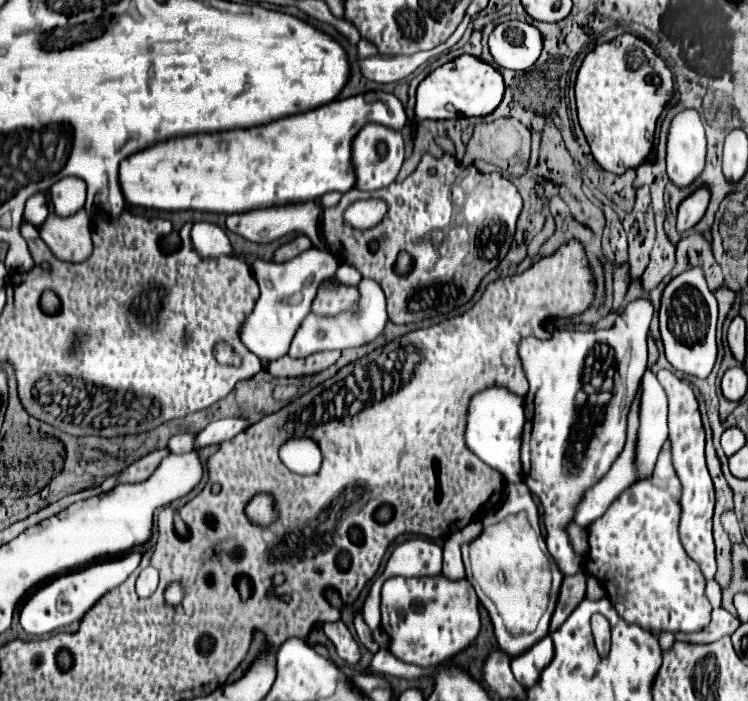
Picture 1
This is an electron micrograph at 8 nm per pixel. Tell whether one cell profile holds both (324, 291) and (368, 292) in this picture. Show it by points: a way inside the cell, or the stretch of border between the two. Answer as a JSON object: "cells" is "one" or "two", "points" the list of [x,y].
{"cells":"two","points":[[312,311],[315,314],[318,314],[319,316],[334,316],[340,315],[340,313],[354,311],[356,303],[358,303],[358,287]]}

